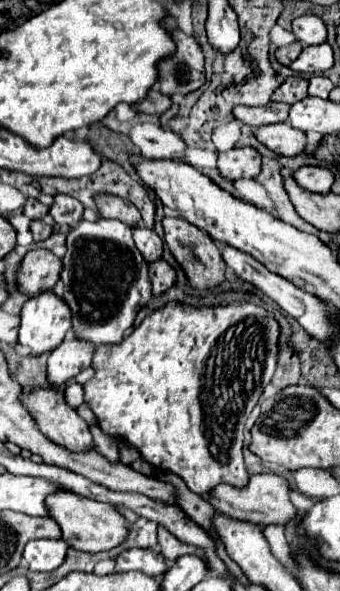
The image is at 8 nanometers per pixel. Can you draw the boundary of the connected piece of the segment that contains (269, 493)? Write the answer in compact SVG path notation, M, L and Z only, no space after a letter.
M271 473L249 475L249 483L241 489L233 485L217 485L207 495L207 499L215 507L215 511L221 511L231 519L241 519L257 525L269 525L269 523L285 525L289 519L295 517L295 507L289 499L289 483L283 477L277 477Z

